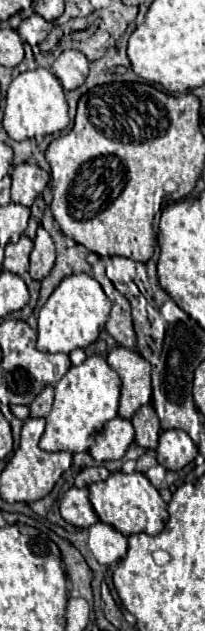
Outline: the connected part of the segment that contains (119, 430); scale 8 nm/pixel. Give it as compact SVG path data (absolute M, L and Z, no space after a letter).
M114 417L108 421L102 431L96 435L96 445L90 449L90 455L96 461L122 459L128 445L134 441L134 427L128 419Z

